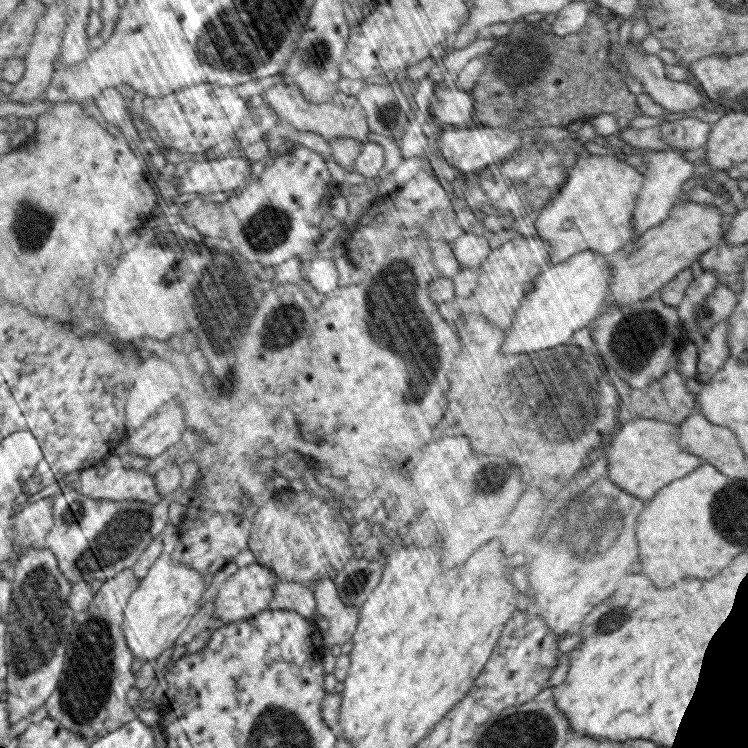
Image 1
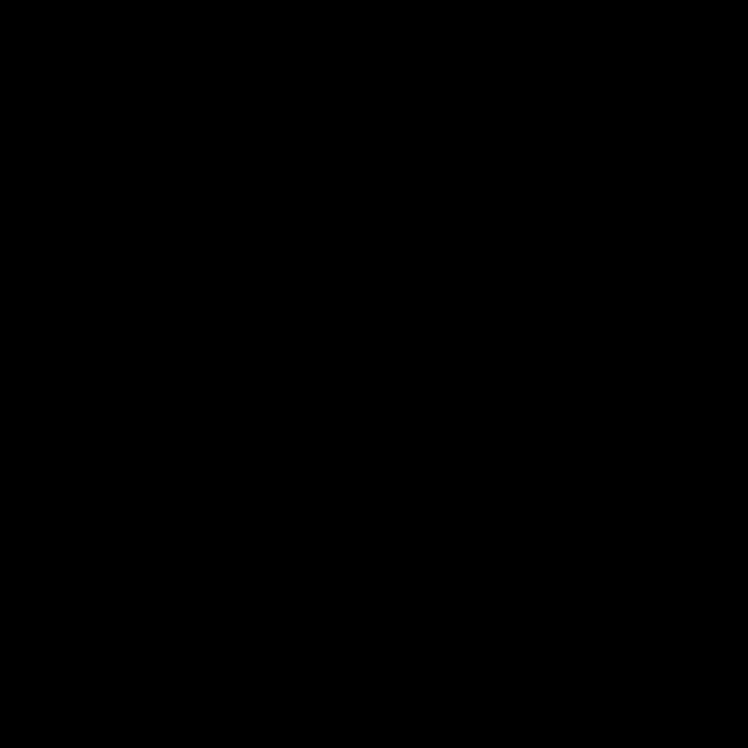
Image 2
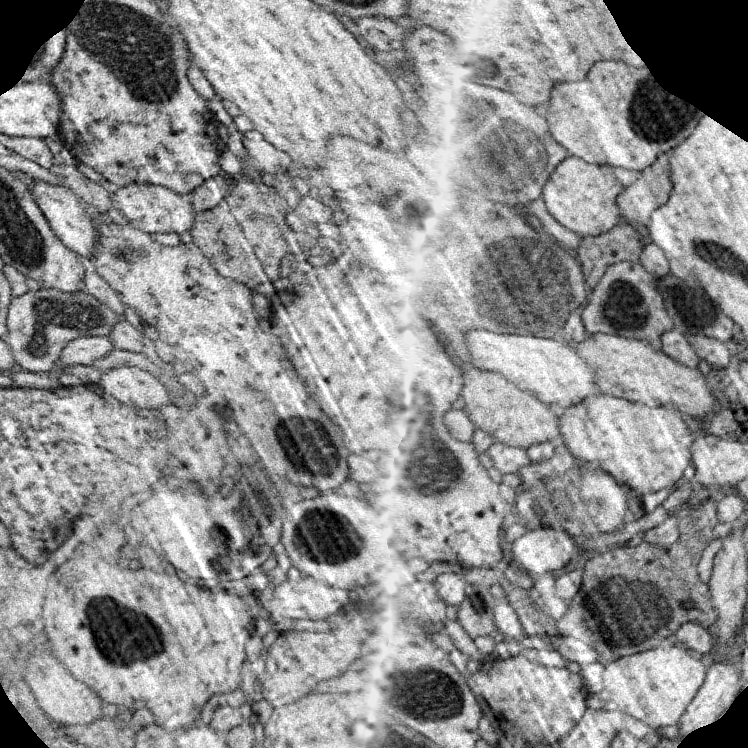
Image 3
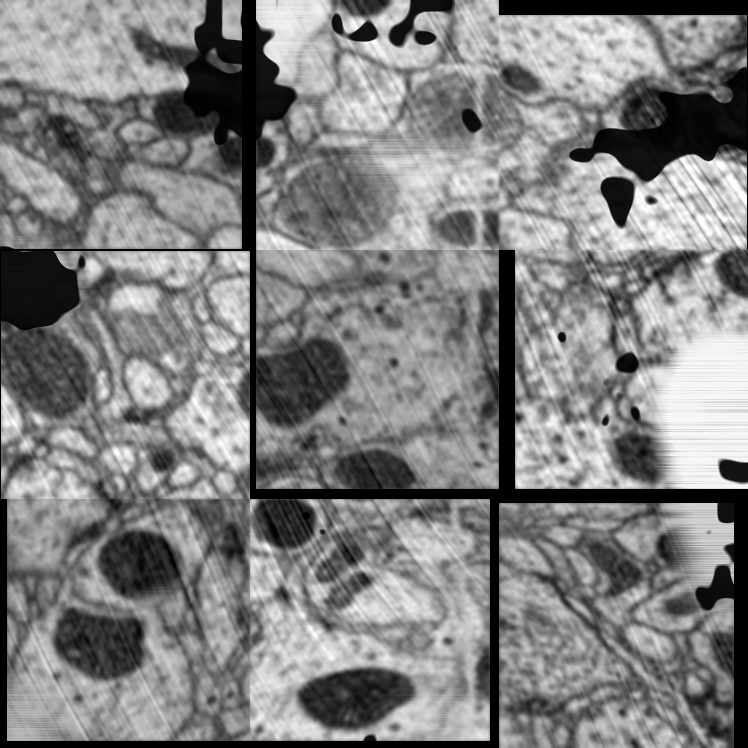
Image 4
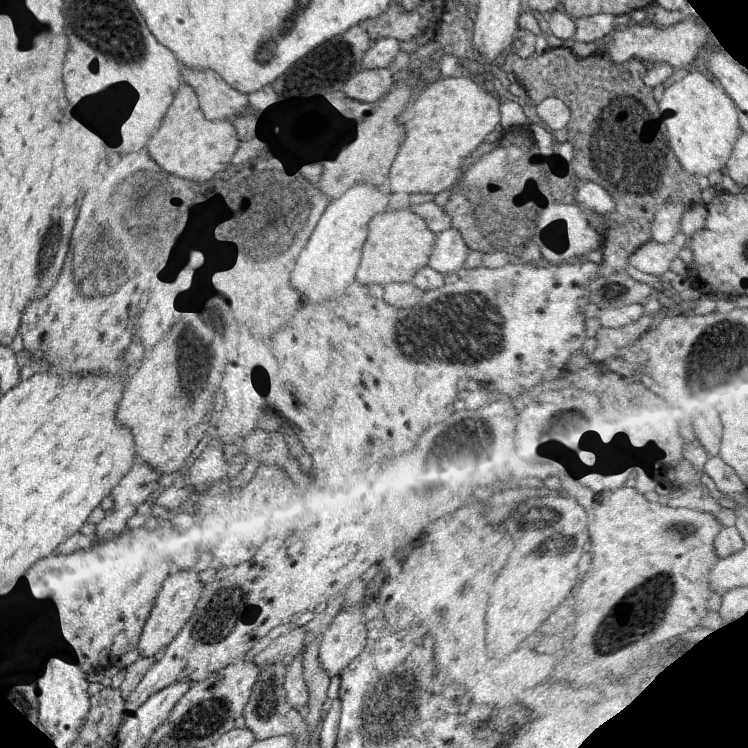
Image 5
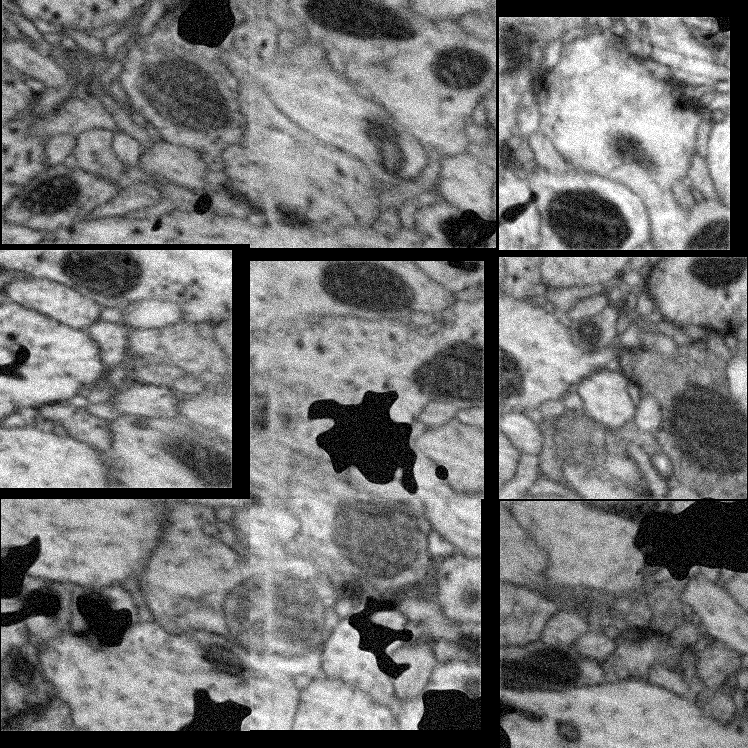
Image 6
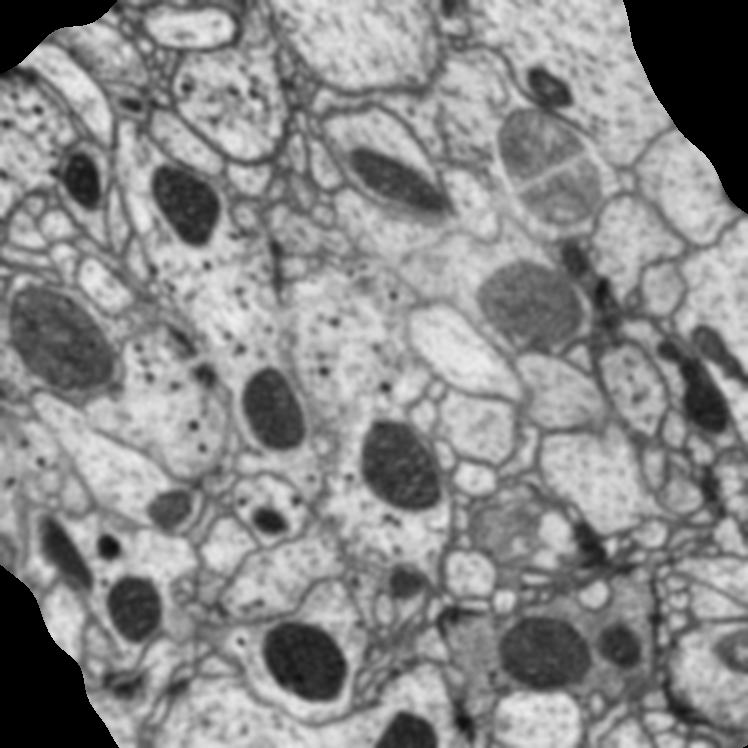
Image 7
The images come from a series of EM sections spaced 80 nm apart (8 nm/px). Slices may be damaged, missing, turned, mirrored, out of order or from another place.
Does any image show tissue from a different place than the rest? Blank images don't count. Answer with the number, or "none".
none

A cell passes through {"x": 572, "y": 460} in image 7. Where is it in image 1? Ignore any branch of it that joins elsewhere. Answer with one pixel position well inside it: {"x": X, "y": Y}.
{"x": 594, "y": 208}

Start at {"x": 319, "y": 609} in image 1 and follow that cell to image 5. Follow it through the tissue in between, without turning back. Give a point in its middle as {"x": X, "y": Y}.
{"x": 135, "y": 487}

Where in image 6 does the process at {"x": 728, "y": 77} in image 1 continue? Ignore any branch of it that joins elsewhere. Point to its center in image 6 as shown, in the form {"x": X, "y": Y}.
{"x": 747, "y": 588}

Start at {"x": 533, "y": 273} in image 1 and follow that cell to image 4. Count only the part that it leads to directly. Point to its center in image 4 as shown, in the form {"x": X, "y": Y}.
{"x": 238, "y": 304}

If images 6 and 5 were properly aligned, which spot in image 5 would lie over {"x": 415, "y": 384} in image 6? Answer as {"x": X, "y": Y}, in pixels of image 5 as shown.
{"x": 404, "y": 343}

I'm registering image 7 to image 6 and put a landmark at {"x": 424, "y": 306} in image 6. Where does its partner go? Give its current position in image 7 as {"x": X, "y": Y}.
{"x": 310, "y": 458}

